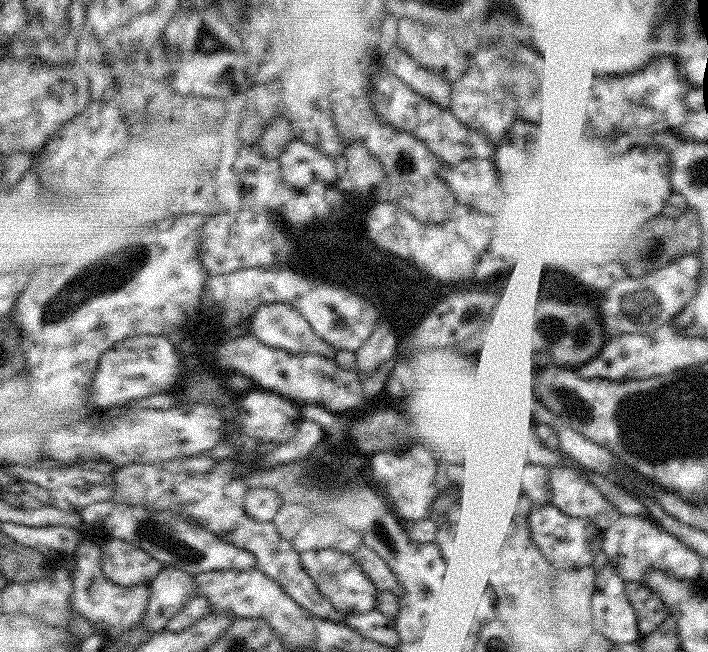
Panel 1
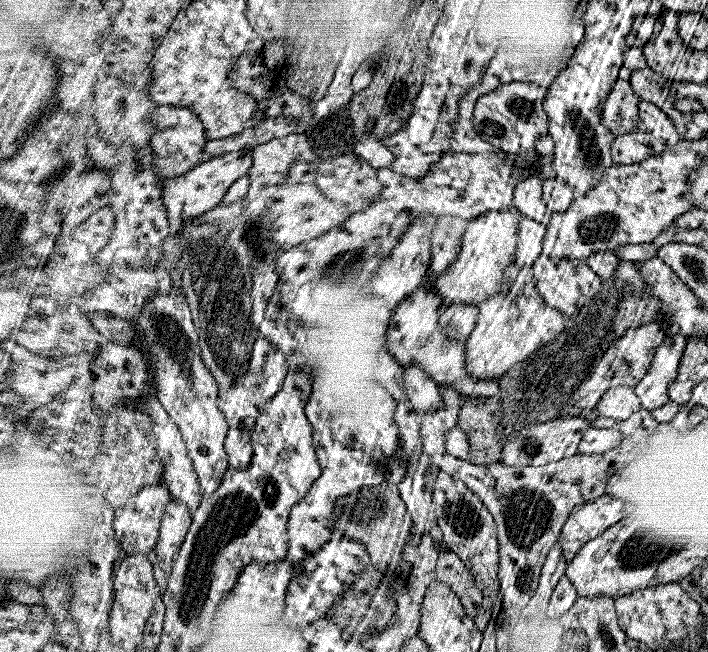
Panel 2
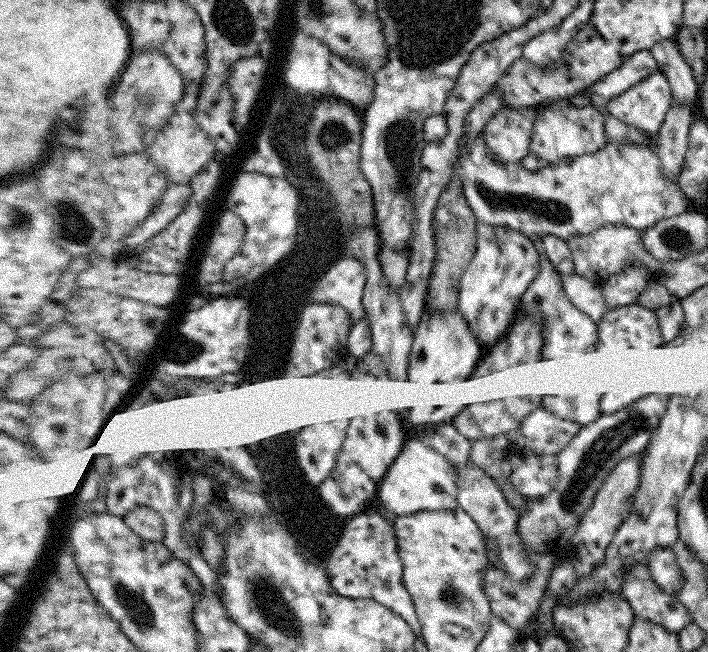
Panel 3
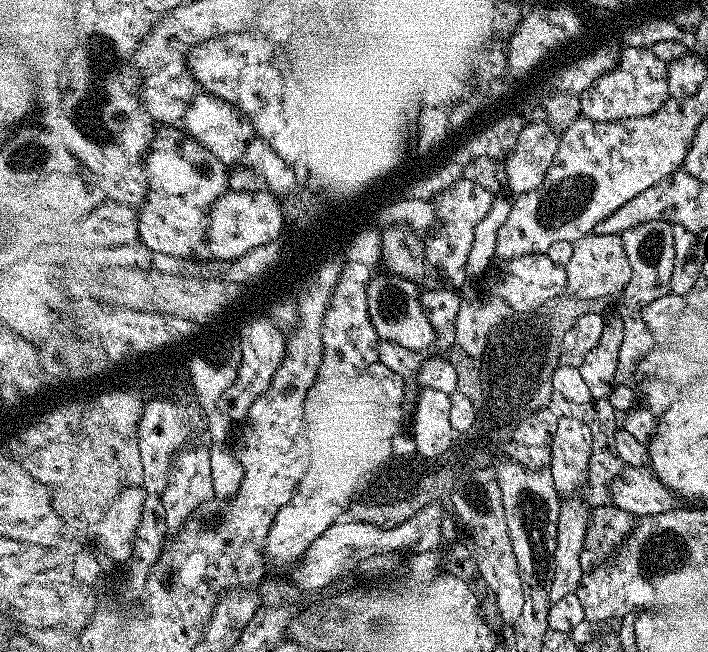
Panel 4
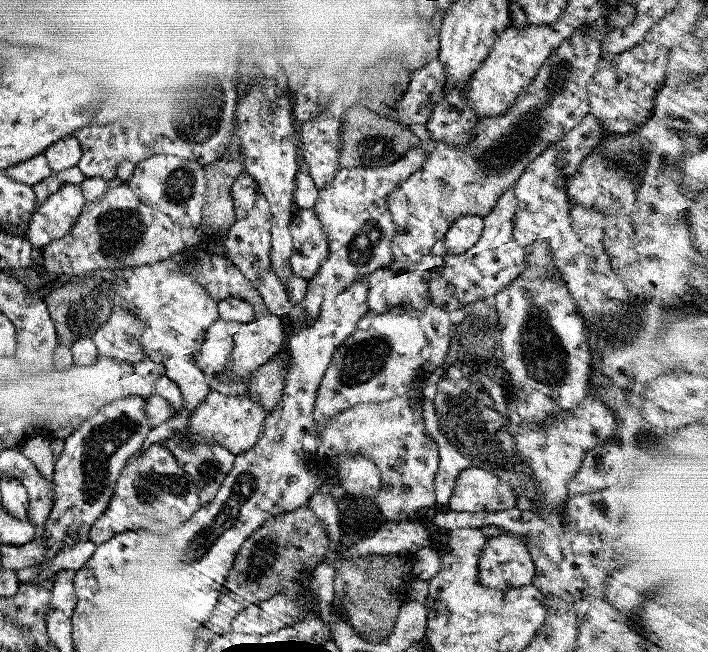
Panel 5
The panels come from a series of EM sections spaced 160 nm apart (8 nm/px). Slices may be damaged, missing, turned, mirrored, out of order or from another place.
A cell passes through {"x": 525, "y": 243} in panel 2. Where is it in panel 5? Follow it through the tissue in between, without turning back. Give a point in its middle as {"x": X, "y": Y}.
{"x": 179, "y": 366}

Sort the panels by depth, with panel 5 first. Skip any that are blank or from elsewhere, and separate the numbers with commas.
5, 2, 4, 1, 3

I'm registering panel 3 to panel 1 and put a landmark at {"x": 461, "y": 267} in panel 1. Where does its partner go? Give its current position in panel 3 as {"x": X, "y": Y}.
{"x": 285, "y": 201}

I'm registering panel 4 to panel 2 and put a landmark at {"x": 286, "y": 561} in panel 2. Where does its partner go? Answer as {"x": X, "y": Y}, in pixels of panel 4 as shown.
{"x": 265, "y": 569}

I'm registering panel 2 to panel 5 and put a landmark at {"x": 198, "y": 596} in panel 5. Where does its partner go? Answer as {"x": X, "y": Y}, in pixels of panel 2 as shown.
{"x": 455, "y": 28}

